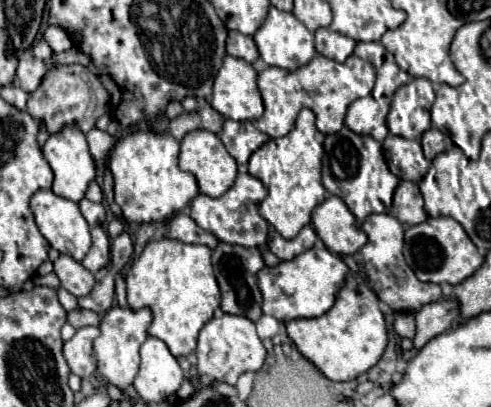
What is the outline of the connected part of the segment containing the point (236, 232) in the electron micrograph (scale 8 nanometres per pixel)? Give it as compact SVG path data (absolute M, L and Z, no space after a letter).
M239 174L235 180L235 186L219 196L211 198L205 194L199 194L191 202L191 218L207 232L213 232L221 242L239 244L239 246L255 246L259 250L267 250L267 220L259 214L259 202L267 196L267 190L263 182L251 174Z

